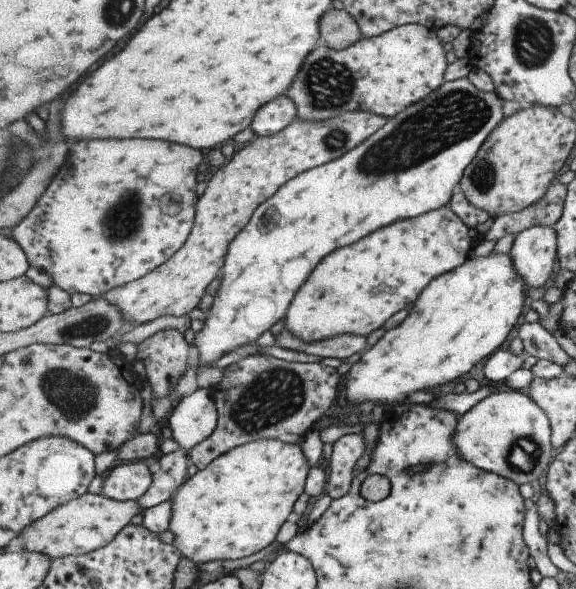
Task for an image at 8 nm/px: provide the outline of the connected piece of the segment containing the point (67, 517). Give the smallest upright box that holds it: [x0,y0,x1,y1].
[20,493,143,558]

